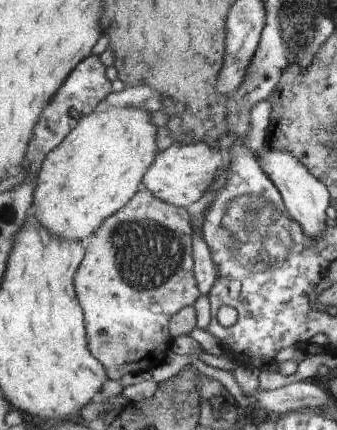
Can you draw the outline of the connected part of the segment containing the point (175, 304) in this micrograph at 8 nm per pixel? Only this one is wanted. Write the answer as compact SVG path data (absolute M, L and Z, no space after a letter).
M141 188L140 192L133 196L133 199L115 215L109 216L104 224L91 236L87 242L86 256L84 263L81 264L76 273L76 290L80 298L81 305L86 313L86 324L88 333L88 344L93 357L96 357L107 370L108 379L115 381L121 380L127 374L139 375L144 371L159 366L165 354L170 351L172 345L172 334L169 324L172 319L186 307L195 306L201 298L200 286L196 280L195 262L194 262L194 236L195 228L193 226L193 217L184 207L175 207L156 198L148 189Z

